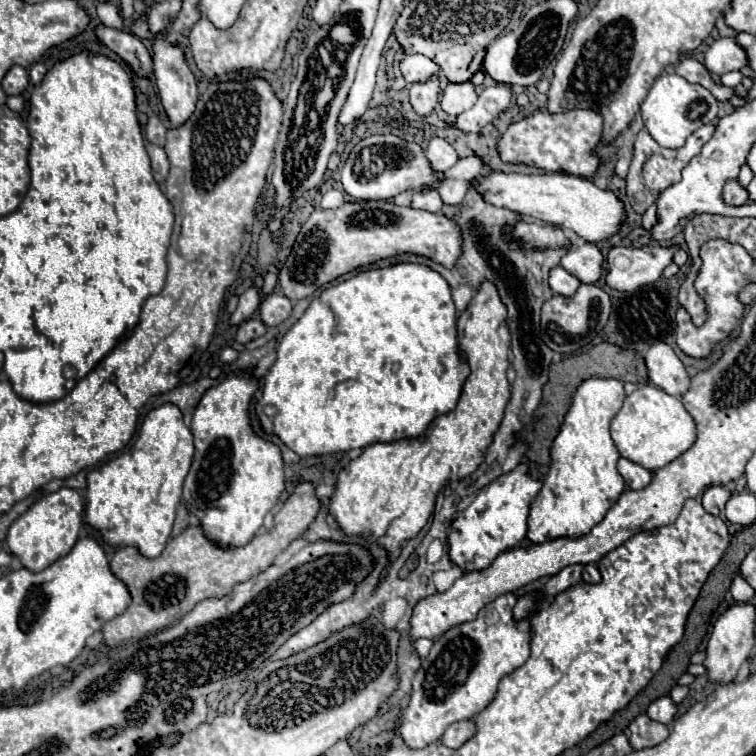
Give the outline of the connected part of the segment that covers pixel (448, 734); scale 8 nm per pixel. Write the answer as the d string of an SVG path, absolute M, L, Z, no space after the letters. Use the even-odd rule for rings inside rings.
M473 720L453 722L453 724L445 730L441 742L443 742L445 746L449 746L449 748L455 750L455 748L459 748L461 744L465 744L465 740L469 740L469 736L473 736L475 730L477 730L477 728L473 728Z

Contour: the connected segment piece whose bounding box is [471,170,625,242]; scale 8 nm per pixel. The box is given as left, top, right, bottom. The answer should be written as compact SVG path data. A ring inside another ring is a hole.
M489 170L487 174L471 180L471 186L483 196L487 204L507 208L531 220L573 230L587 242L611 238L625 220L625 208L613 192L601 190L591 180L571 174L517 174Z

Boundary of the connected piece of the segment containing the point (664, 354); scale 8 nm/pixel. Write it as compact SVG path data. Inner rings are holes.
M665 342L653 344L643 358L647 364L649 380L657 388L665 390L671 396L681 396L687 392L691 380L685 372L685 366L675 356L675 352L669 344L665 344Z

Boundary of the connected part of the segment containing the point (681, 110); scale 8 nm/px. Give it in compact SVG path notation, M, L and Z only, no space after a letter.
M661 74L649 88L647 98L641 104L641 114L649 134L665 148L681 148L697 128L717 118L717 100L701 84L689 84L677 74Z

